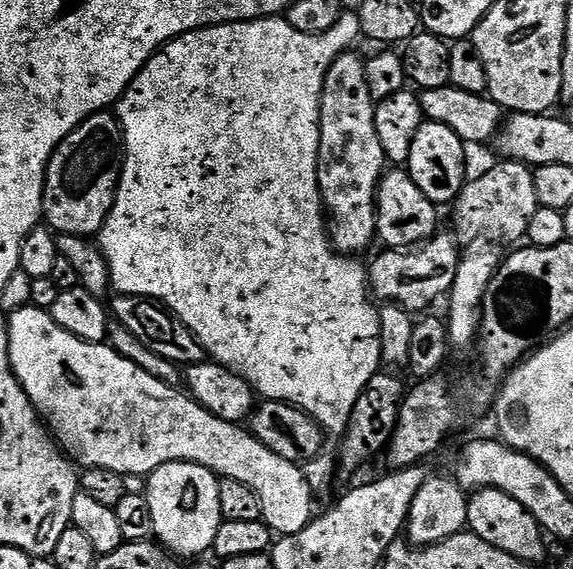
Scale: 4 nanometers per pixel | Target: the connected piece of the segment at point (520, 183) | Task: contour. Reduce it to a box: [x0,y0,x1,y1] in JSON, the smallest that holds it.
[451,160,540,244]

